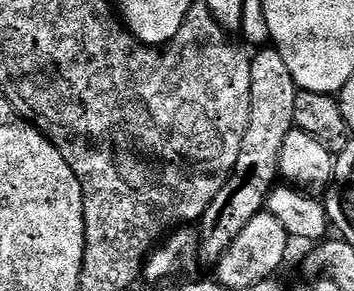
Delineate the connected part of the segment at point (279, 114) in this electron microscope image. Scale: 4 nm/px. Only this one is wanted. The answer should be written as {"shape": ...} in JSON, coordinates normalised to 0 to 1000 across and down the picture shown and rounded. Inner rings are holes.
{"shape":[[[771,155],[746,158],[723,172],[706,192],[709,206],[709,371],[703,375],[703,443],[692,443],[692,485],[681,485],[681,540],[669,540],[669,567],[658,595],[641,615],[641,632],[602,677],[590,718],[571,746],[568,777],[556,794],[556,876],[573,904],[616,907],[621,883],[658,842],[669,801],[726,746],[732,725],[746,722],[754,704],[754,670],[766,646],[780,639],[791,612],[788,540],[794,533],[794,498],[805,498],[805,471],[831,433],[828,416],[828,347],[839,347],[845,302],[828,278],[828,251],[816,251],[816,223],[805,223],[805,196]]]}

